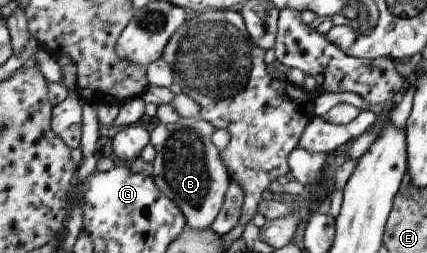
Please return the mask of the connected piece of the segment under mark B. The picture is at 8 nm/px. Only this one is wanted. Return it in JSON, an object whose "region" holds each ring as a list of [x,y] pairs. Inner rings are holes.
{"region":[[[179,116],[174,122],[161,123],[149,134],[154,149],[152,180],[159,193],[171,200],[182,213],[185,227],[204,230],[220,210],[230,177],[218,149],[213,145],[215,127],[203,118]]]}

